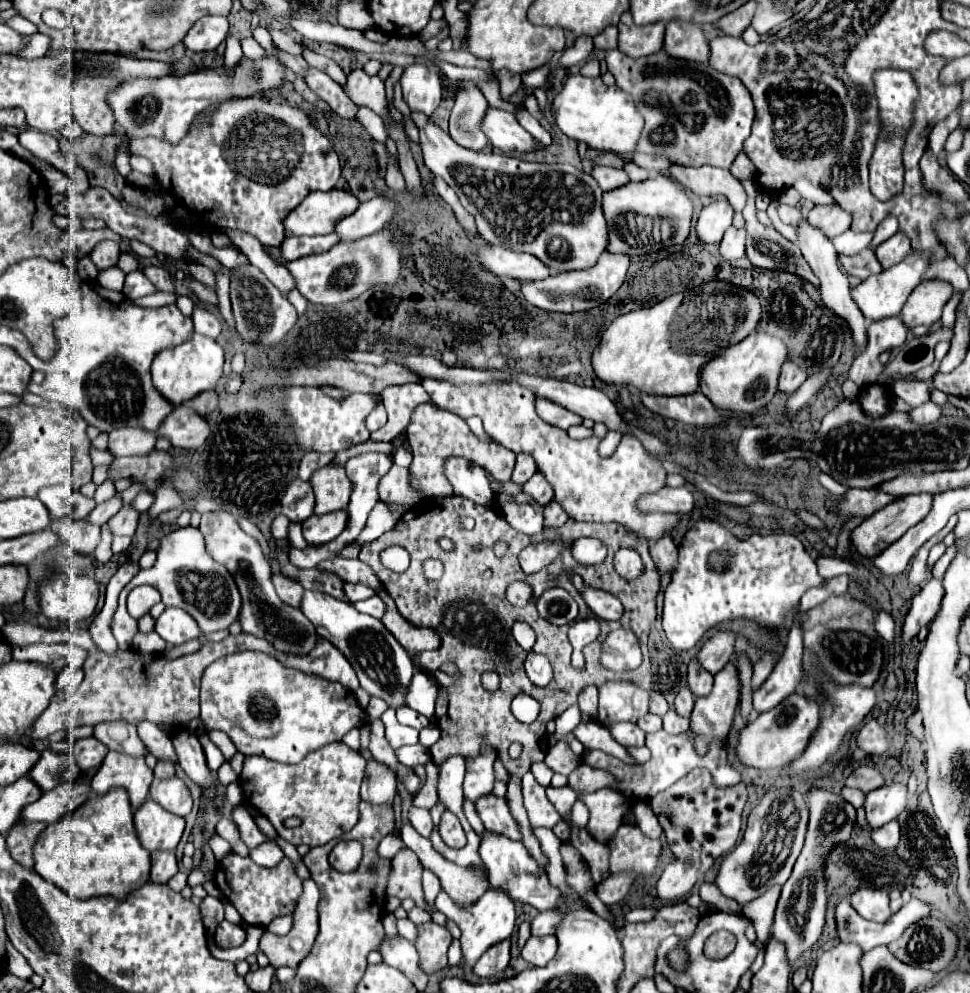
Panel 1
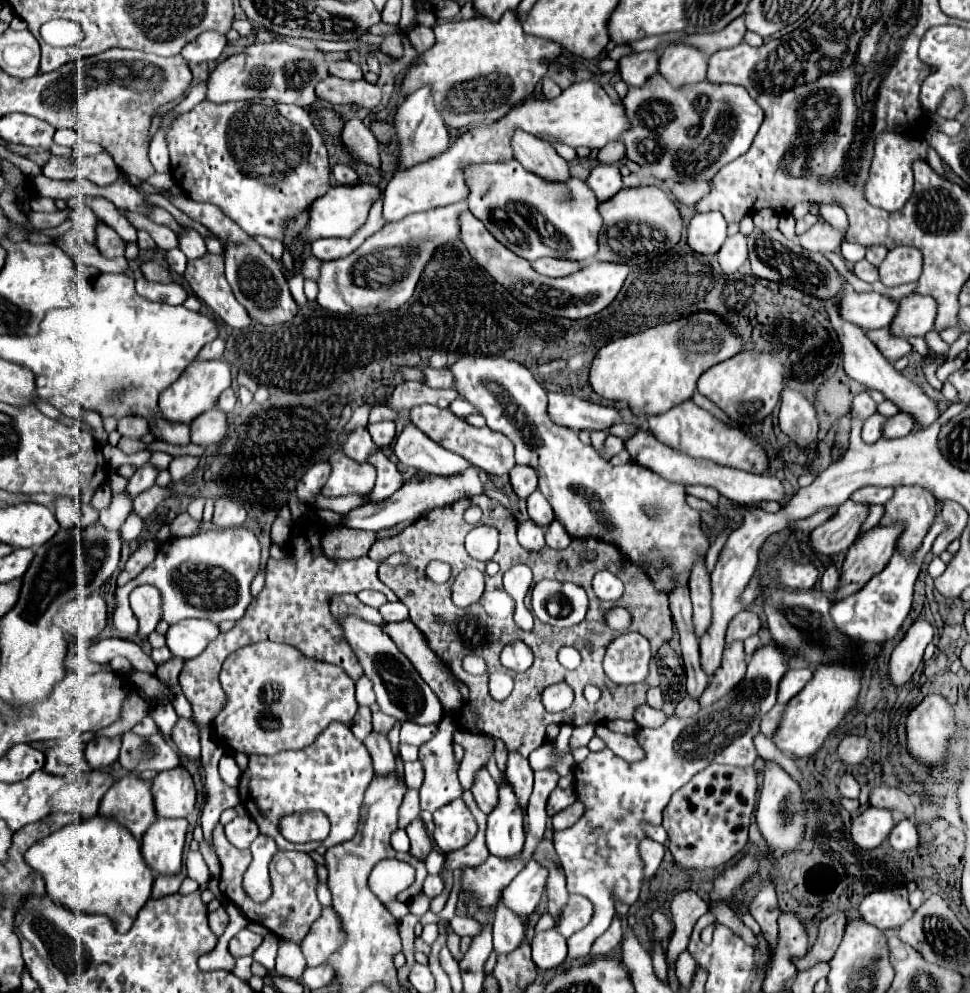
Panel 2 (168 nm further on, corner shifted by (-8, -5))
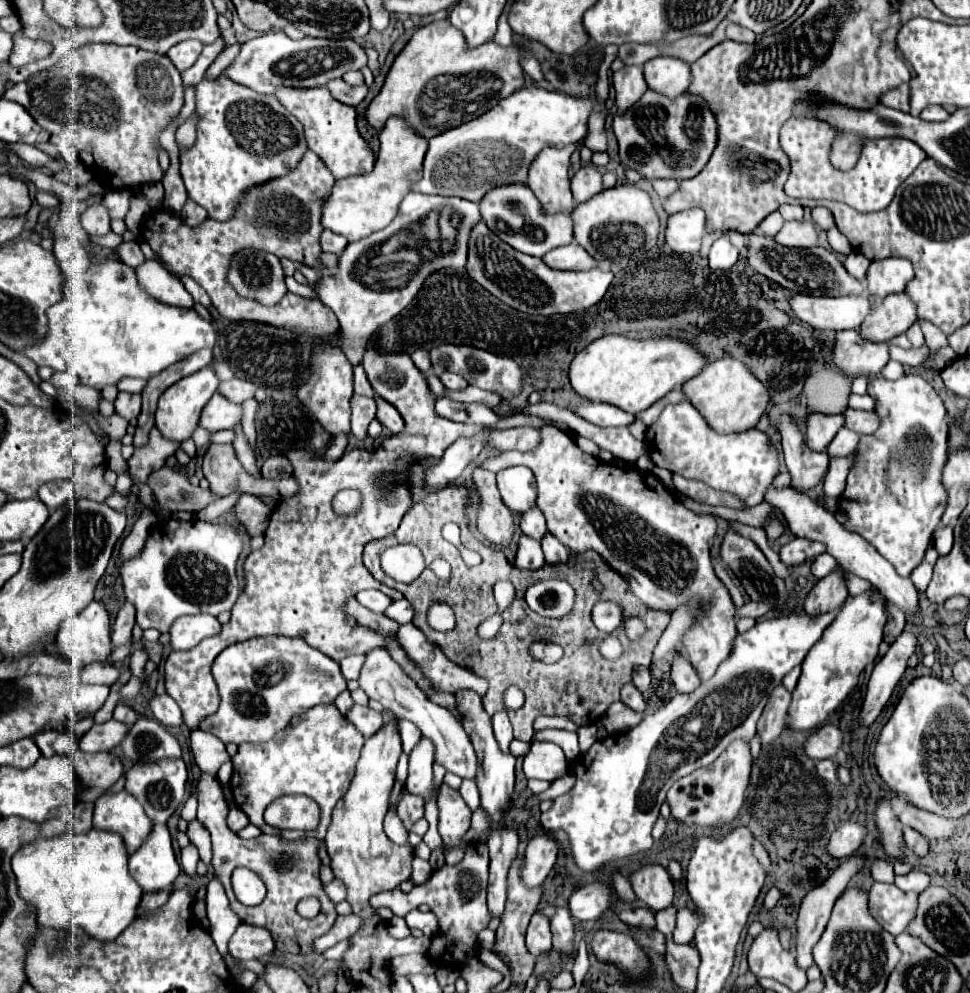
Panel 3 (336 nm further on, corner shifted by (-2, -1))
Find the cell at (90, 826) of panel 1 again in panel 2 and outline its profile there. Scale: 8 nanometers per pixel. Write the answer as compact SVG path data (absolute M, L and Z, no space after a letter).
M101 815L69 823L37 841L25 853L25 861L43 875L45 893L53 897L53 901L67 905L73 911L105 913L117 923L117 931L129 931L139 909L151 897L155 879L139 851L139 841L131 831Z

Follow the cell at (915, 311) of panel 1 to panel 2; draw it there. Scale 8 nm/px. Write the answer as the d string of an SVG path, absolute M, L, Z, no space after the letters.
M911 293L903 297L901 301L901 311L897 313L897 319L893 319L891 331L893 335L899 337L911 337L911 335L927 335L937 317L937 301L929 295L919 295Z

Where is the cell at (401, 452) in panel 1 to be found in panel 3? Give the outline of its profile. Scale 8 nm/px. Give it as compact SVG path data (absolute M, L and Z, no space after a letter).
M375 395L373 399L377 403L377 421L381 425L385 425L391 433L399 433L403 429L403 419L401 419L399 411L391 403L387 403L385 399L381 399L379 395Z

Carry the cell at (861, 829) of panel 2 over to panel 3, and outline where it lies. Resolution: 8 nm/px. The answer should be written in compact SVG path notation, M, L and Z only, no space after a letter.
M855 821L839 823L829 839L827 853L833 859L849 857L863 845L863 839L865 839L865 827L861 823L855 823Z

